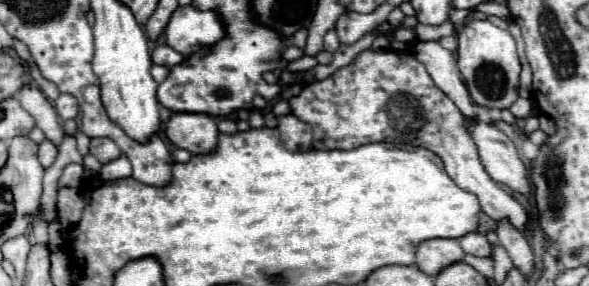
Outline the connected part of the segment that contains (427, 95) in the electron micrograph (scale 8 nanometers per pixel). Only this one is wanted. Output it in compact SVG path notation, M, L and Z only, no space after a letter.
M363 51L357 59L337 69L325 81L309 83L301 95L289 99L291 113L315 129L315 149L355 149L367 143L407 143L437 153L449 177L479 197L483 213L493 221L509 221L521 233L529 223L525 207L507 195L481 165L477 145L467 131L457 105L433 83L427 69L407 51Z

